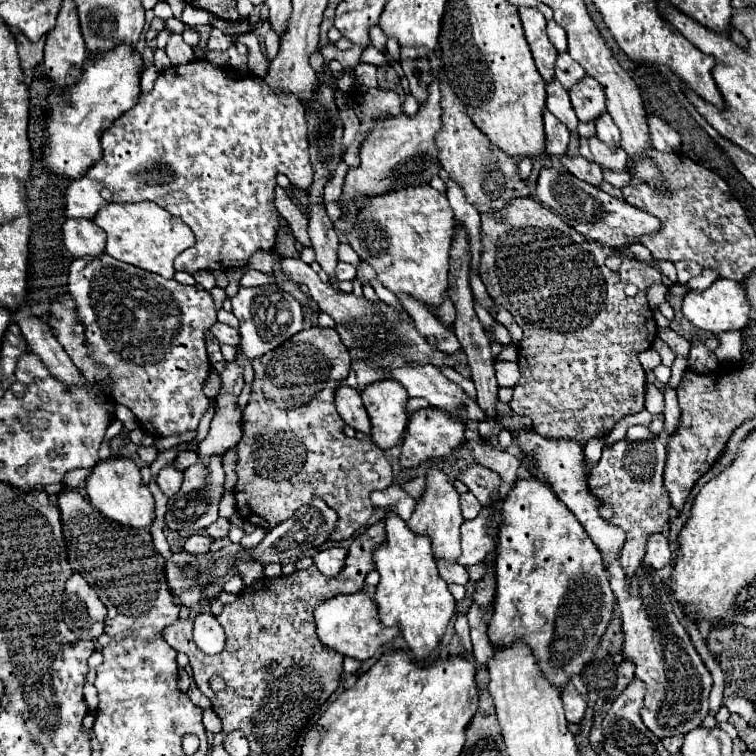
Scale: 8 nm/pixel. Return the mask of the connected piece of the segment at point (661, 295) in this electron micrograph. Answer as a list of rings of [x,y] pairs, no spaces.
[[[651,285],[649,291],[647,291],[647,301],[649,301],[649,307],[653,311],[657,311],[661,303],[665,303],[665,297],[667,297],[667,287],[665,285]]]

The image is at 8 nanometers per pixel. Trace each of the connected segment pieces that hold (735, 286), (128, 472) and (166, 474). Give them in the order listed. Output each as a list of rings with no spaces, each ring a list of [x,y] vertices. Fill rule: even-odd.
[[[717,279],[709,289],[705,289],[703,293],[687,293],[685,301],[683,301],[683,315],[699,329],[709,331],[709,333],[723,333],[723,331],[739,331],[747,325],[749,319],[749,301],[745,297],[743,287],[737,281],[729,281],[729,279]]]
[[[111,457],[107,461],[99,461],[85,481],[85,491],[91,505],[101,511],[103,517],[135,529],[149,529],[153,525],[155,501],[149,487],[141,481],[139,467],[131,459]]]
[[[169,463],[167,467],[163,467],[157,475],[157,485],[167,497],[173,497],[179,491],[181,481],[183,481],[183,473],[175,467],[175,463]]]

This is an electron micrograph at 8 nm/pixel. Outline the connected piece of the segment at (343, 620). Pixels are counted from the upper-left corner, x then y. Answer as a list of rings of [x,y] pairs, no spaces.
[[[353,593],[353,595],[337,595],[329,599],[327,603],[317,605],[315,609],[315,621],[317,621],[317,635],[323,643],[323,647],[333,649],[341,653],[343,657],[353,657],[359,661],[365,661],[377,653],[385,645],[385,633],[383,625],[377,615],[375,601],[365,593]]]

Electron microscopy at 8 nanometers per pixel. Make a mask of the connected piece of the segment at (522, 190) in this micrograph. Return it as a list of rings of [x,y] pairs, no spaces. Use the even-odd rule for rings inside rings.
[[[441,73],[441,109],[443,109],[443,127],[435,135],[435,143],[439,147],[439,159],[443,169],[449,173],[451,181],[455,181],[467,201],[475,201],[473,207],[483,215],[491,215],[495,211],[501,211],[507,207],[507,201],[515,197],[527,197],[529,189],[519,179],[517,171],[517,159],[505,155],[495,145],[489,143],[489,139],[475,129],[471,117],[465,111],[465,105],[457,99],[453,89],[445,83],[445,75]]]

